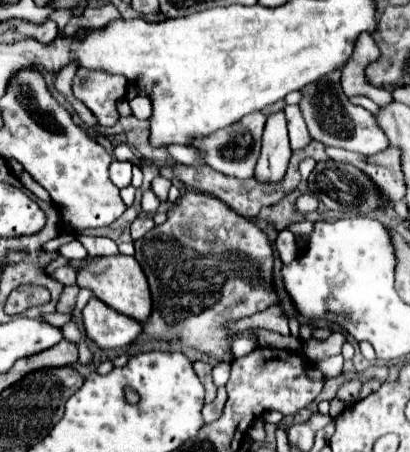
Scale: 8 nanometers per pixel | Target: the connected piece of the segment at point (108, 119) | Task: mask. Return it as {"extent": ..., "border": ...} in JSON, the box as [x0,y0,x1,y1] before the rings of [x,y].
{"extent":[74,69,128,127],"border":[[[78,69],[74,77],[74,95],[94,113],[98,125],[112,127],[118,123],[120,113],[116,109],[118,101],[124,99],[128,80],[120,75],[106,75],[100,71]]]}

